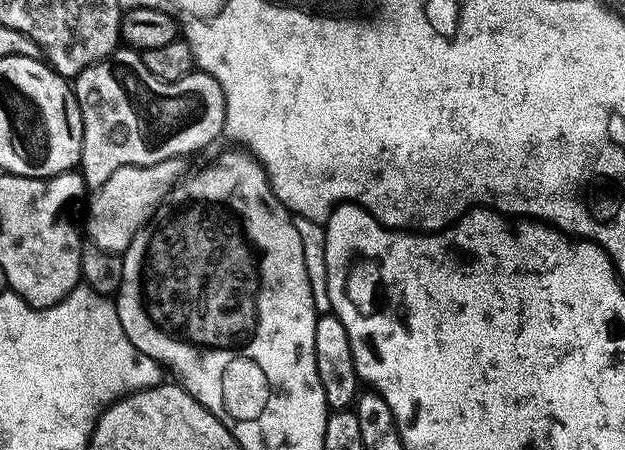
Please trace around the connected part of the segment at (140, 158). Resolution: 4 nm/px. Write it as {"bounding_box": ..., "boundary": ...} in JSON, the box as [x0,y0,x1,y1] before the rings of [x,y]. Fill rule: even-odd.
{"bounding_box":[74,46,224,190],"boundary":[[[127,46],[117,47],[111,56],[91,64],[75,77],[74,91],[82,114],[84,137],[78,165],[85,185],[95,190],[122,166],[157,164],[163,160],[188,158],[191,152],[200,152],[207,144],[221,139],[224,130],[224,95],[222,86],[210,74],[194,70],[178,82],[162,82],[146,70],[143,55]]]}

